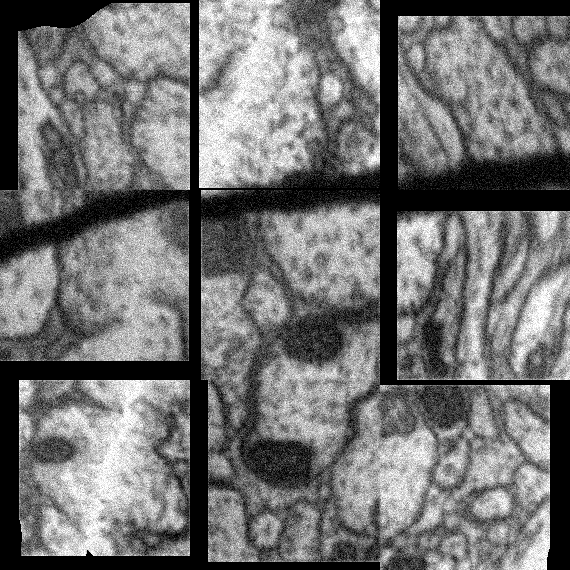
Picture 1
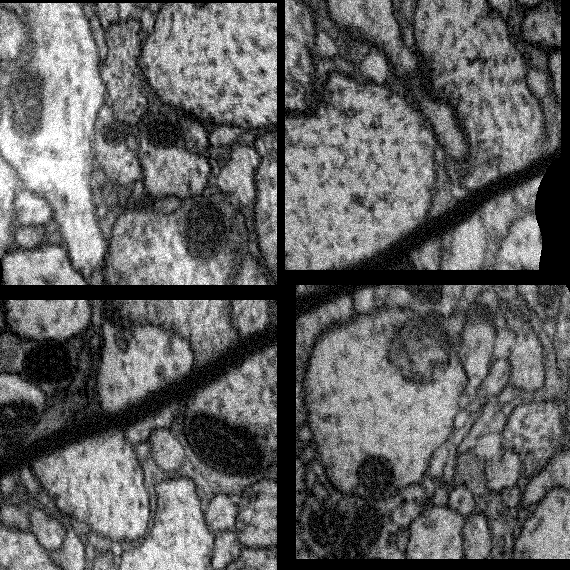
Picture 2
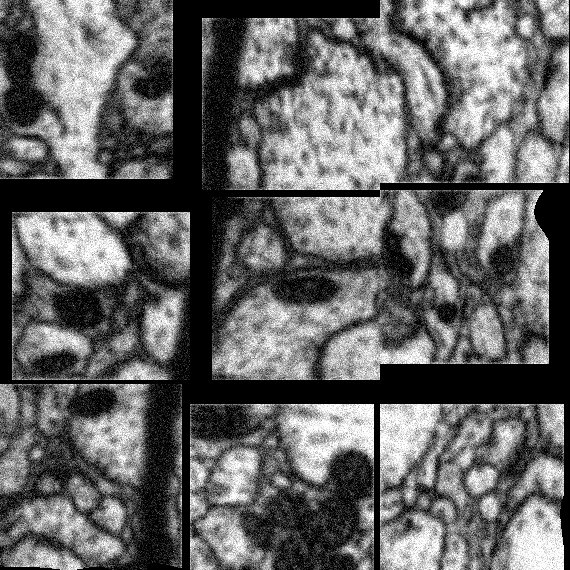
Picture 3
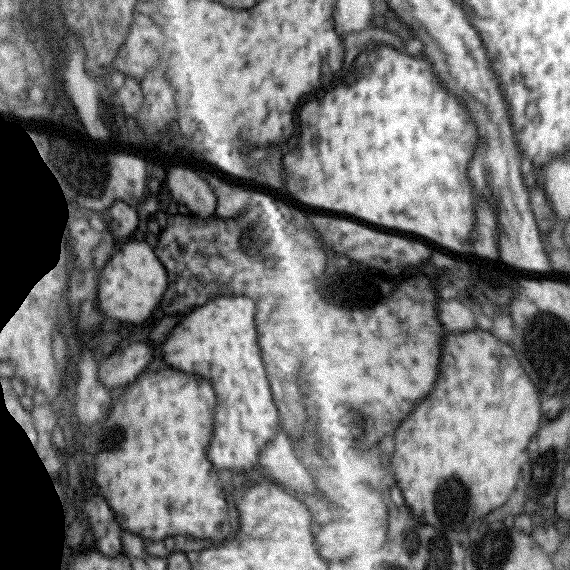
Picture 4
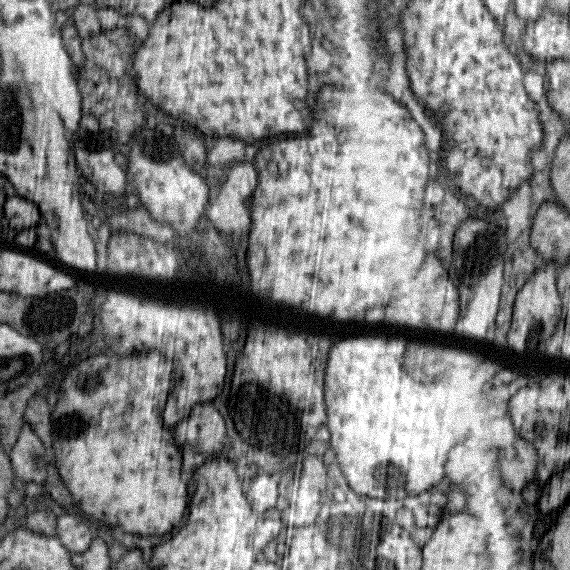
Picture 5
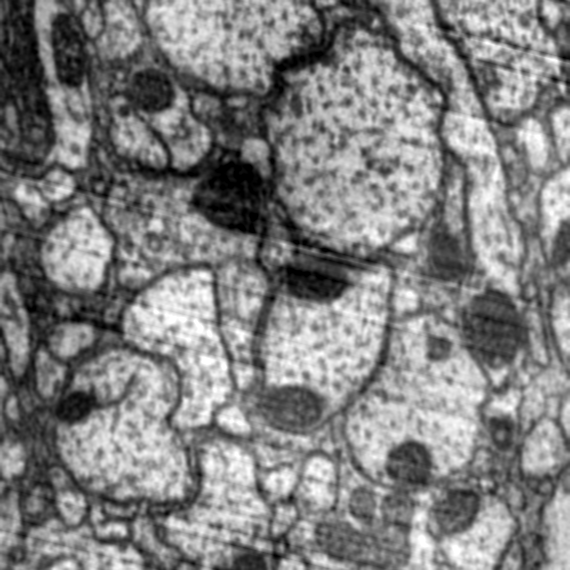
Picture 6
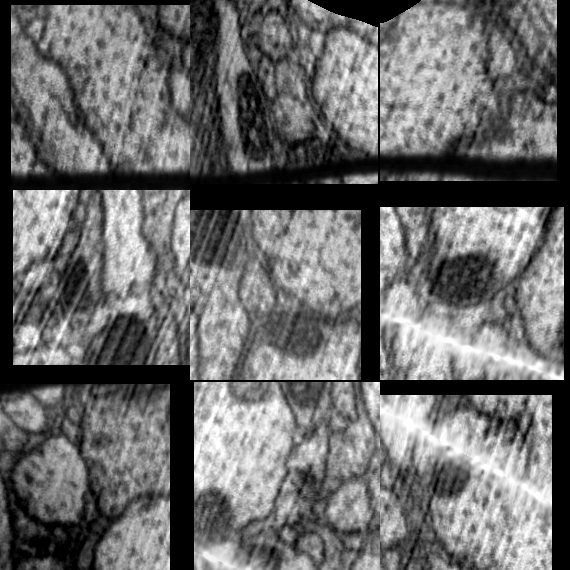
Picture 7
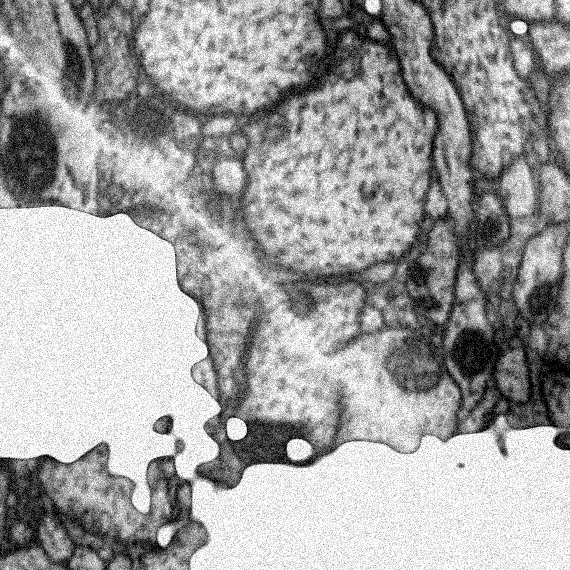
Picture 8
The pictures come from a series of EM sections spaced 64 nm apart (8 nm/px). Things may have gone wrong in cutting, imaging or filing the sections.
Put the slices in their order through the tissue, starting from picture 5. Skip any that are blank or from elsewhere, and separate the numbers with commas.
5, 2, 3, 8, 1, 7, 6, 4

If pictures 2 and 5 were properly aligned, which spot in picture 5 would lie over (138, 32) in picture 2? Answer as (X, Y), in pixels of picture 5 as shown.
(128, 40)

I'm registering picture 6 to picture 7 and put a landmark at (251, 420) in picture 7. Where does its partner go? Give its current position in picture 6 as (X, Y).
(442, 380)

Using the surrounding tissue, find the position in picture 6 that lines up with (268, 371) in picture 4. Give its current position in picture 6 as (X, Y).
(230, 347)

